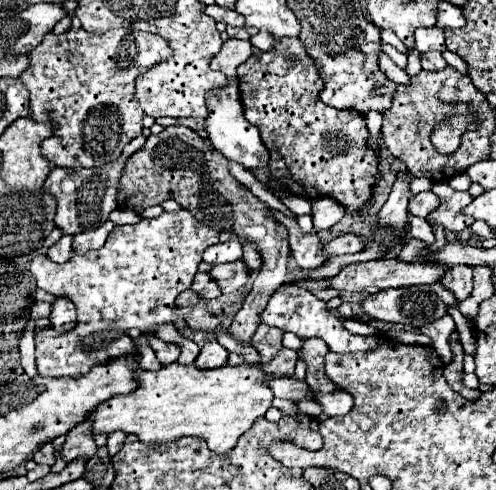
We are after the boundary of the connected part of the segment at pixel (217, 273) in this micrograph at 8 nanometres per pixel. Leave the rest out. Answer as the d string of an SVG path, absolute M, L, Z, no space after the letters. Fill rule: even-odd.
M237 260L237 262L229 262L229 264L219 264L211 268L211 280L215 284L219 284L221 294L231 294L237 292L239 288L243 288L249 280L249 270L247 266Z

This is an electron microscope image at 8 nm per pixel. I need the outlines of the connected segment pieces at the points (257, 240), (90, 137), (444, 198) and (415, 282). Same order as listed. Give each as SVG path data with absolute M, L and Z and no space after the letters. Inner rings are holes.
M169 126L161 134L151 134L145 146L137 154L129 156L119 180L117 208L141 214L147 206L161 204L169 198L181 204L181 208L193 212L199 222L213 228L215 232L229 232L259 248L263 266L259 268L257 282L253 282L251 292L243 300L241 310L235 314L233 324L229 326L229 334L237 342L251 344L253 332L261 322L261 310L281 288L287 276L289 240L285 240L285 228L281 228L281 224L273 224L273 210L251 190L245 192L245 186L233 178L229 160L225 160L221 152L215 152L215 148L209 144L209 138L201 138L187 126Z
M83 28L69 30L65 34L49 32L45 40L33 48L29 56L29 68L21 74L21 82L29 90L31 96L31 120L49 122L53 126L53 134L41 142L43 156L61 168L95 168L107 162L113 162L121 156L125 144L129 144L135 136L141 134L145 112L133 98L135 78L161 60L173 56L169 44L151 32L117 28L103 34L91 34Z
M447 182L435 184L433 190L437 192L441 204L439 204L437 210L433 210L427 216L427 222L431 226L443 226L449 232L461 232L465 226L471 226L473 224L473 218L471 216L465 216L461 212L473 200L469 196L469 192L457 192Z
M369 260L369 262L355 262L349 266L343 266L339 274L329 278L329 288L337 292L361 292L367 286L379 286L381 290L385 288L403 288L403 286L419 286L419 284L433 284L443 278L443 272L447 266L441 264L409 264L401 260Z

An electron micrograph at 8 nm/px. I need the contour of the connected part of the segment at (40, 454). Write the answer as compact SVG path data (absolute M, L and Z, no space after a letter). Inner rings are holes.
M43 444L37 452L33 452L31 458L33 458L37 464L53 466L53 464L55 464L55 452L53 452L53 446L51 446L51 444Z

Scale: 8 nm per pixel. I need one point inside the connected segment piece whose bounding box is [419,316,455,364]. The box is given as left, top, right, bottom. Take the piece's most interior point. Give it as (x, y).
(438, 331)

